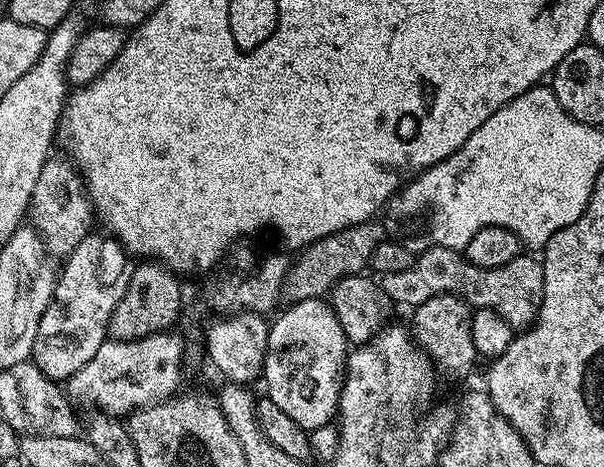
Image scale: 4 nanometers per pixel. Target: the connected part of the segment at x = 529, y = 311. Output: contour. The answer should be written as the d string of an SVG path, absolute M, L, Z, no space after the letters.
M429 246L415 258L409 269L403 269L400 273L383 275L380 282L384 293L388 293L391 304L394 305L407 303L407 308L413 309L424 305L424 301L428 301L428 297L436 297L440 293L453 293L453 295L460 296L465 303L470 304L471 308L487 307L500 313L500 317L504 317L504 321L508 321L508 325L512 325L516 329L525 329L537 319L538 310L544 297L544 269L541 262L535 256L533 259L529 254L517 255L512 261L508 261L508 265L496 265L496 269L484 269L472 265L459 252L452 249Z

